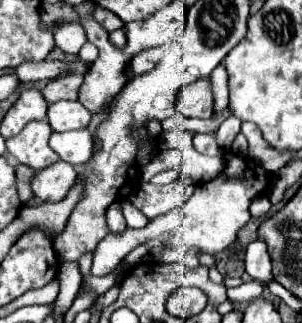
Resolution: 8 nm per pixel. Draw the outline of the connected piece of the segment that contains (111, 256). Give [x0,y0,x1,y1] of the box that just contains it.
[91,134,267,276]

